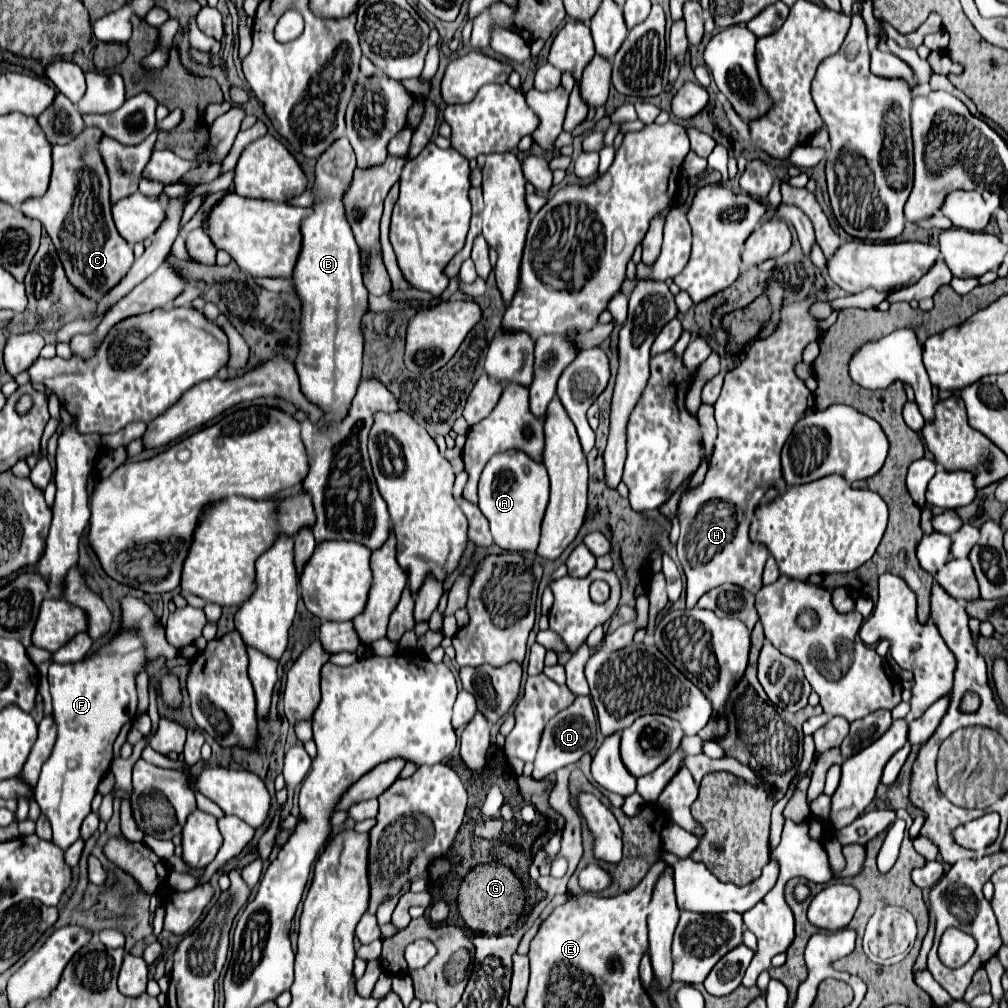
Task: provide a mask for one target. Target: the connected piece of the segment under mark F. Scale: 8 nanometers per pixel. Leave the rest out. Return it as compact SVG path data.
M124 596L120 598L120 608L122 608L120 630L94 656L88 656L74 664L52 662L48 668L52 718L58 726L58 738L56 738L50 758L42 766L40 780L34 788L34 798L42 814L48 818L52 826L52 842L58 844L58 848L62 850L66 850L80 838L80 824L90 814L90 804L92 804L92 798L96 796L98 782L102 780L102 776L108 772L112 764L112 744L116 736L120 734L122 726L136 716L136 676L140 672L146 672L148 664L160 656L164 656L166 660L172 660L178 656L176 648L170 646L166 640L164 626L158 622L156 614L144 600L134 598L134 596Z

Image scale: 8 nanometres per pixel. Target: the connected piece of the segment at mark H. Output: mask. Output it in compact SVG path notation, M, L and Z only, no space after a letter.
M806 298L802 302L790 304L782 308L782 322L776 332L764 340L758 340L748 350L744 362L726 374L720 398L716 400L716 422L718 422L718 438L714 464L708 470L700 488L684 494L680 502L680 538L678 538L678 560L686 574L686 608L694 608L702 594L710 592L720 584L738 584L748 592L756 594L762 588L762 568L766 564L768 552L762 544L750 542L748 528L754 514L754 508L762 500L768 486L784 488L782 468L780 468L780 450L790 436L794 424L806 414L814 410L814 396L806 388L806 384L794 374L794 364L802 360L802 350L808 342L818 340L816 318L808 314L814 298Z

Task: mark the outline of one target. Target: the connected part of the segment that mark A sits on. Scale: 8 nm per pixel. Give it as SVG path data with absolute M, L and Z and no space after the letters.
M518 450L502 452L502 454L496 454L488 460L488 464L482 470L480 482L478 482L478 508L488 518L494 542L502 550L534 552L538 548L540 524L542 524L544 510L546 510L546 504L548 504L548 492L550 492L550 484L548 484L548 474L546 474L544 464L532 460L530 456L526 456L526 452L518 452Z

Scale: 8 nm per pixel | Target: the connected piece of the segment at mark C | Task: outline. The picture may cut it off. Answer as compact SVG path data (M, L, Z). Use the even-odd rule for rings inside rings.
M86 128L80 140L68 142L66 146L54 146L54 166L48 192L40 198L30 198L20 204L22 212L40 220L48 236L54 240L68 280L94 302L100 302L102 296L114 284L118 284L118 280L122 280L134 262L132 248L120 238L110 216L108 174L96 148L100 136L100 128ZM68 218L72 218L76 226L64 226L64 220Z

